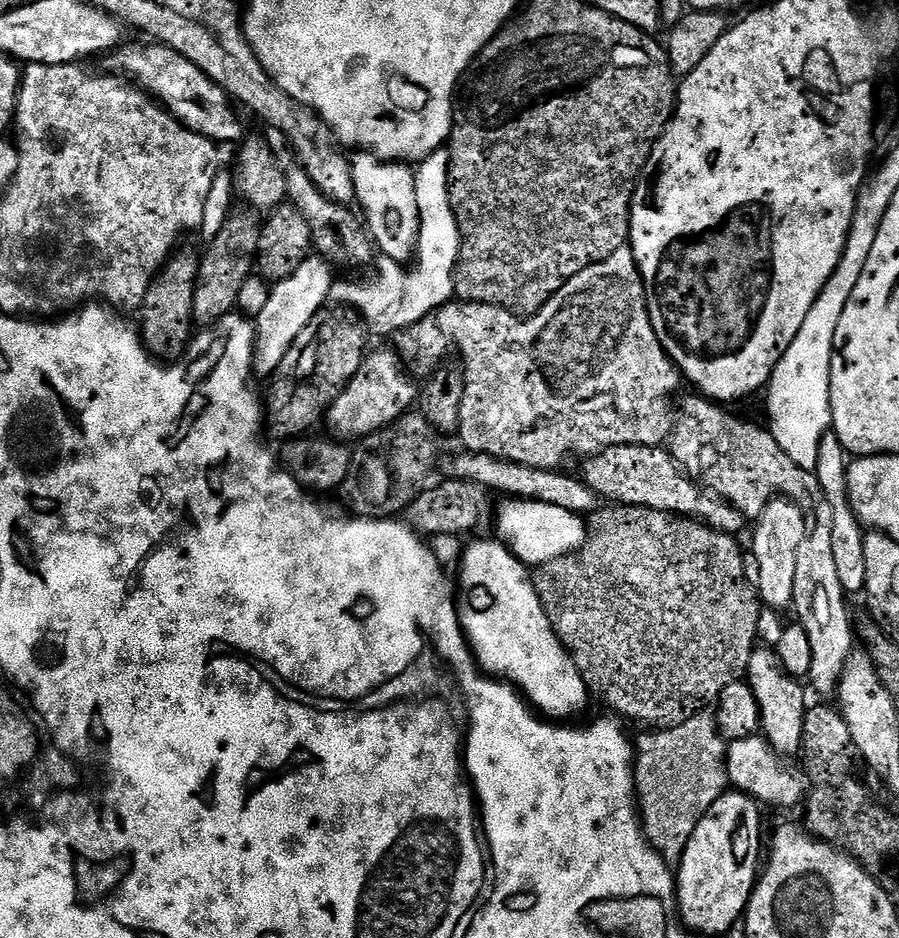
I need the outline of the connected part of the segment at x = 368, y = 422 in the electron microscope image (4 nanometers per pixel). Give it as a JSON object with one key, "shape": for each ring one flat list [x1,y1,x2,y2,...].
{"shape":[[395,351,372,352,365,355,358,374,345,386,344,392,328,408,326,429,329,437,341,442,359,442,364,437,374,434,400,420,413,411,418,400,418,384,403,360]]}

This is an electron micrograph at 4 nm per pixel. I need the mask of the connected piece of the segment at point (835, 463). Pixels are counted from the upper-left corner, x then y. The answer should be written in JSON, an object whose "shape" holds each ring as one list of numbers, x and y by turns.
{"shape":[[829,430,819,443,818,466,816,477,827,501,834,513,833,523,833,555,837,565,838,578,841,579,845,593,861,593,865,586,866,564,864,564,864,530,853,514,852,506,848,500,848,454,841,446,841,442,835,432]]}

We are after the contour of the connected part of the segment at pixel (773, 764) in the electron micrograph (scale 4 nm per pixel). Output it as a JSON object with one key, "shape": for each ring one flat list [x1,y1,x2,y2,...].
{"shape":[[763,735,734,740,728,744,728,783,735,791,744,792,761,805,781,804,784,808,792,808,795,804,803,805,810,792,810,781,799,767,784,768,785,761,769,746]]}

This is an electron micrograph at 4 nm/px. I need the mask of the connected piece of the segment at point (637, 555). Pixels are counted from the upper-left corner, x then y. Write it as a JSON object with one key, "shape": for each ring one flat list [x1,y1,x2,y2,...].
{"shape":[[604,507,591,513,590,524,592,520,591,527,594,531,589,535,587,544,579,552,574,552,571,556,554,558,535,569,536,593,546,610,546,618,550,618,562,646,572,655,574,666,578,666,589,693,595,699,597,696,612,711,609,713,625,721,633,720,634,723,641,724,641,729,644,730,682,726,682,722,686,722,692,716,697,716,709,706,715,705,720,699,722,690,726,690,726,686,730,686,747,673,748,663,757,647,756,631,762,611,762,601,754,585,746,582,745,549,740,548,739,539,736,536,716,532,695,518,674,516,671,512,659,512,649,508]]}

